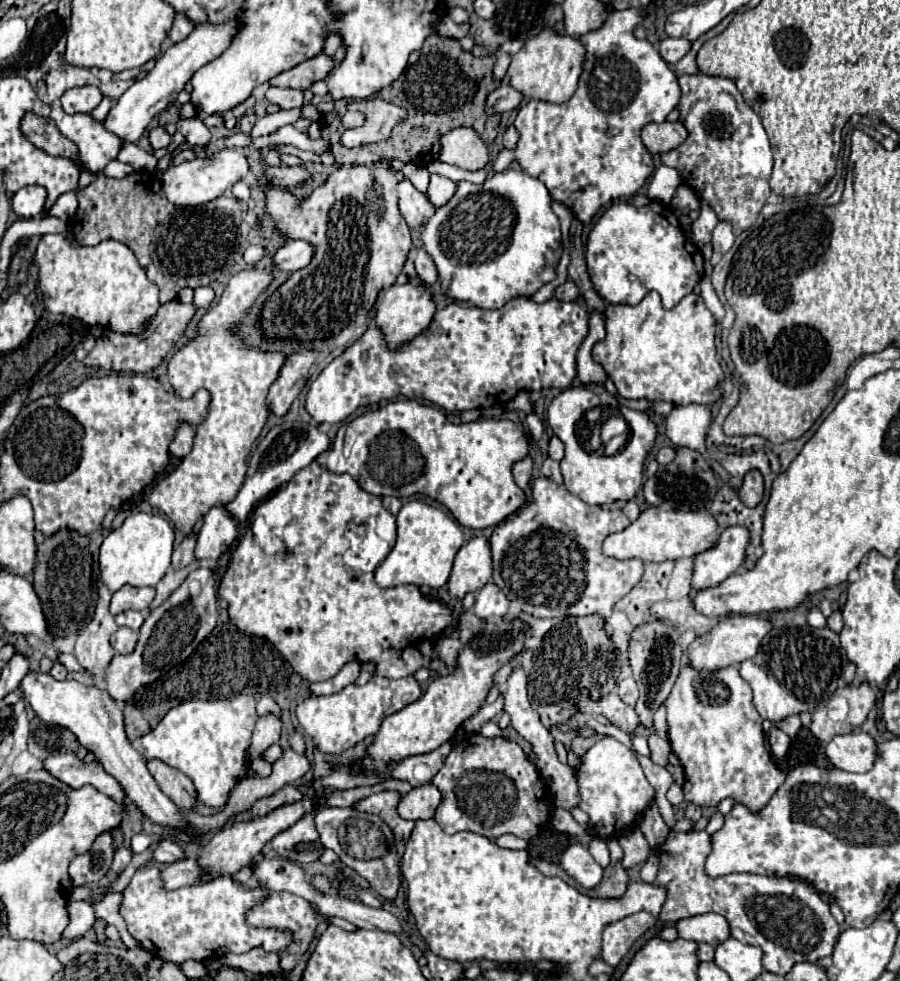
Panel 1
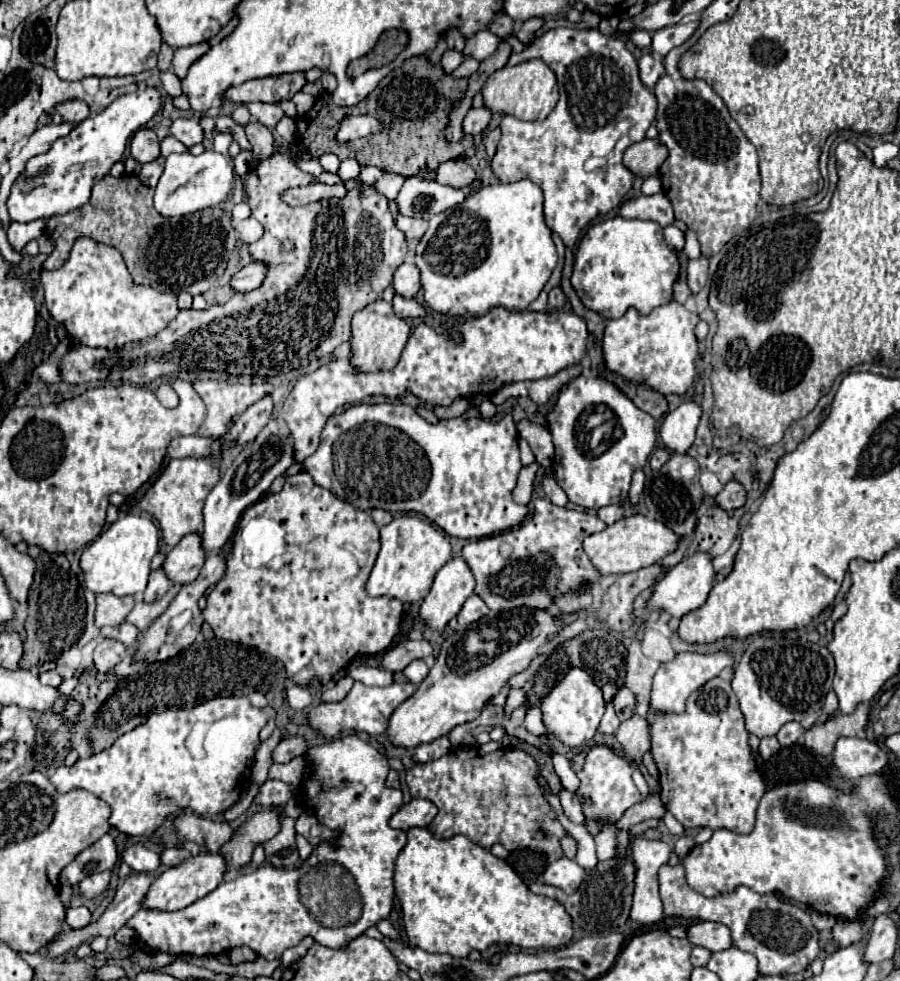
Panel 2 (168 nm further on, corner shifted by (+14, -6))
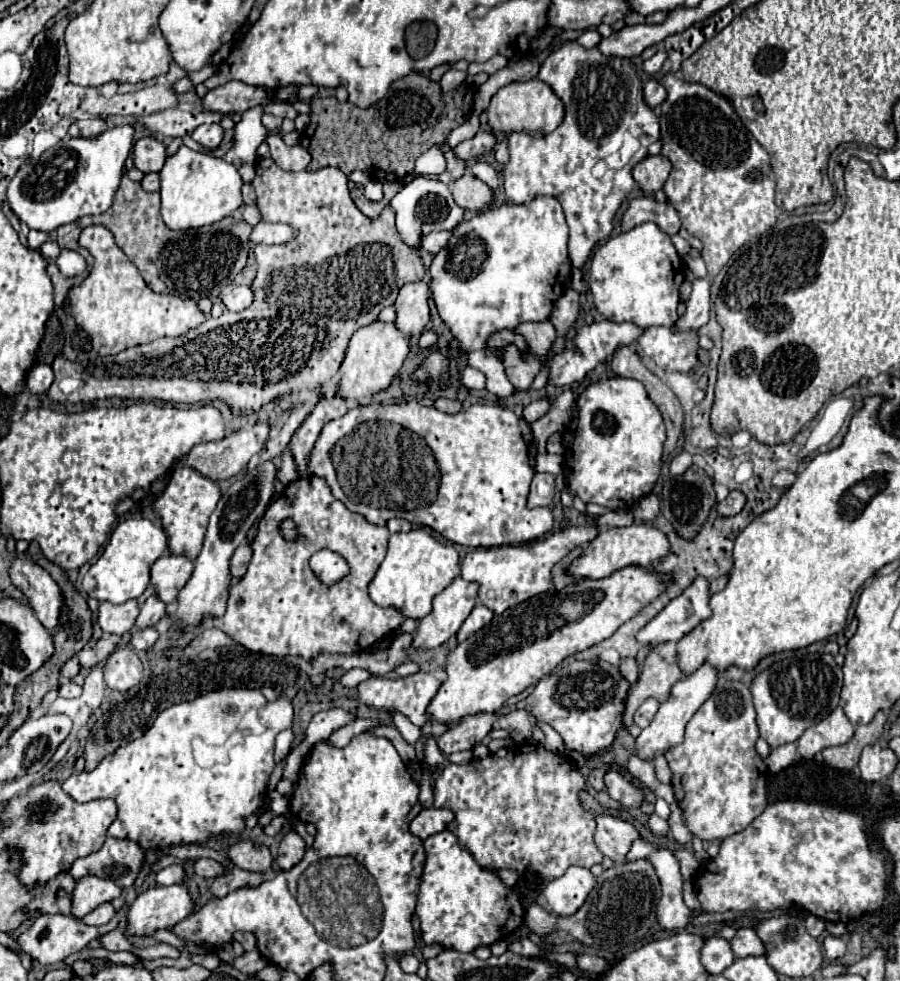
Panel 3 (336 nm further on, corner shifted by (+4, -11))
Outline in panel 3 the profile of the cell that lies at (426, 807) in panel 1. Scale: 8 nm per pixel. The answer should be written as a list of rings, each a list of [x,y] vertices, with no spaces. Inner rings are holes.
[[[422,809],[416,819],[410,823],[410,833],[426,839],[434,833],[440,833],[448,827],[448,823],[454,819],[454,813],[450,809]]]

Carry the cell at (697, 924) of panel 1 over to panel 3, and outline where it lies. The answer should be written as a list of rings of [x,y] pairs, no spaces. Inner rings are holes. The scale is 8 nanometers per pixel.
[[[742,927],[736,931],[736,935],[730,939],[730,947],[736,957],[748,957],[748,955],[764,955],[764,945],[758,939],[754,929]]]

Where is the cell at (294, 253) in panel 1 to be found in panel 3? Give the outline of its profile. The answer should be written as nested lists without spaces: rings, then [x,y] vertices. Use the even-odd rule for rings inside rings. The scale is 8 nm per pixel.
[[[236,285],[236,287],[228,289],[222,295],[222,301],[224,301],[226,309],[230,309],[230,311],[242,311],[242,309],[250,307],[250,303],[254,301],[254,291],[248,285]]]

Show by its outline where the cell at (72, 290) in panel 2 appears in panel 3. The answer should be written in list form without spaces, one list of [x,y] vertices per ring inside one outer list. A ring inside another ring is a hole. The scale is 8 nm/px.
[[[86,227],[80,235],[80,245],[94,257],[94,267],[80,285],[68,291],[66,301],[76,325],[88,333],[92,349],[98,355],[116,355],[128,347],[150,343],[164,335],[178,337],[198,327],[206,319],[192,299],[154,293],[144,283],[138,269],[114,243],[114,237],[106,227]]]

